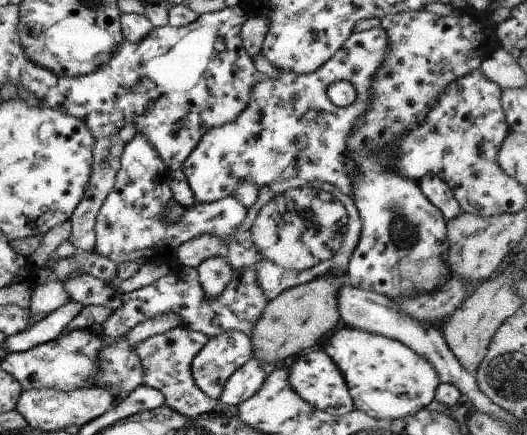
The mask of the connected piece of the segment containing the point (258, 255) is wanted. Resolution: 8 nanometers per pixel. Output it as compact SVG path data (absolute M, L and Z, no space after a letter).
M299 177L281 178L258 190L253 206L247 209L247 216L238 226L230 241L224 243L212 234L200 234L176 248L179 262L183 267L195 267L211 257L225 256L234 270L248 268L256 272L256 279L268 300L273 300L283 291L310 283L331 270L346 270L352 252L357 246L362 224L359 211L350 195L342 193L337 186L315 181L311 185Z

